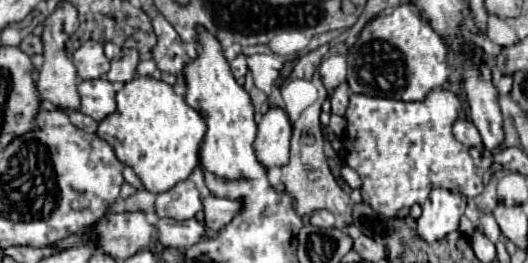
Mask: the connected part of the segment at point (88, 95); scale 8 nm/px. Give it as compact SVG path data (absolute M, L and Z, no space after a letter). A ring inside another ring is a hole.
M106 78L84 80L78 86L78 94L82 98L80 112L92 116L98 122L108 118L116 110L116 90Z

